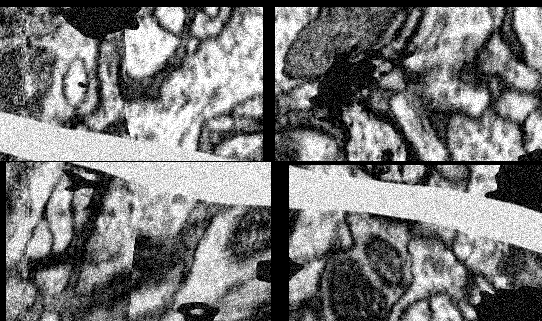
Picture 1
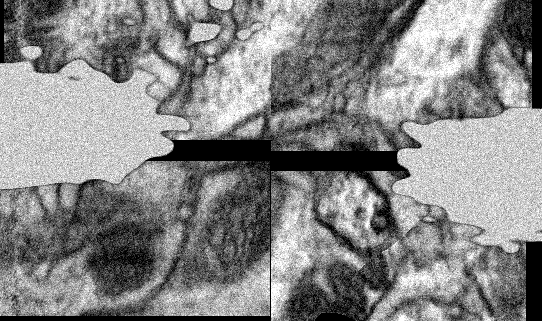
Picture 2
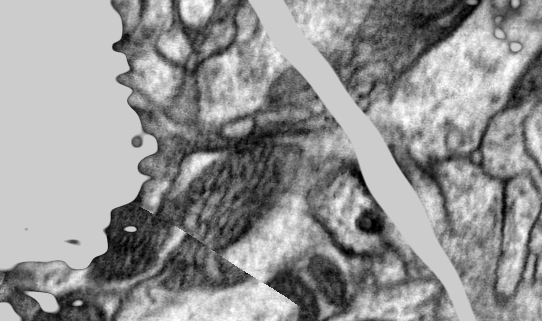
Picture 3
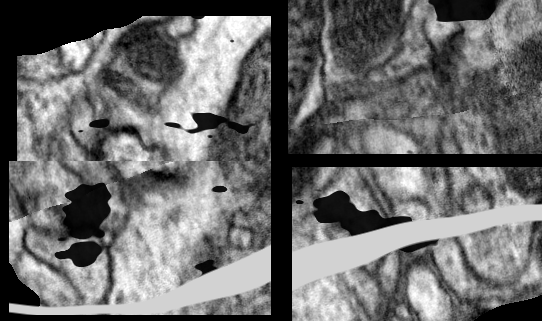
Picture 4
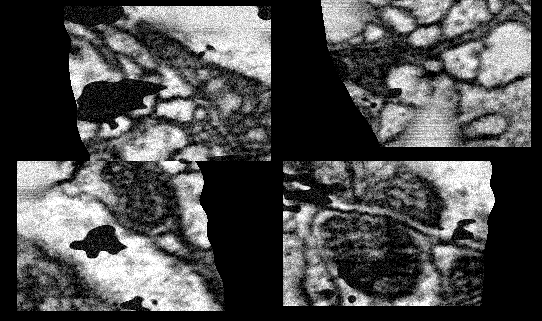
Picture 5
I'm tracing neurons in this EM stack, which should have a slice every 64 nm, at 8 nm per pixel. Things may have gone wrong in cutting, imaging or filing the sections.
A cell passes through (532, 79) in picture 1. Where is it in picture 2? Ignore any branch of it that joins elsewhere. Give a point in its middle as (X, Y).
(471, 101)

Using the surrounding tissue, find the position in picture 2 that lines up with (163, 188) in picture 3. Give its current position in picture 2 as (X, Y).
(181, 215)

